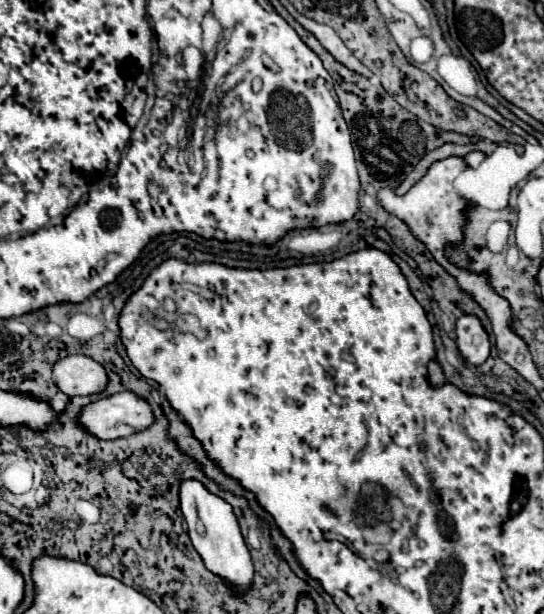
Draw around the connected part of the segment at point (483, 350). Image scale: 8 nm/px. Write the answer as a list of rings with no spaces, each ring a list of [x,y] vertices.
[[[474,314],[458,318],[456,344],[470,366],[480,366],[490,356],[490,336]]]

